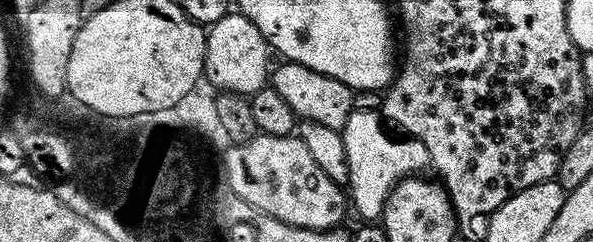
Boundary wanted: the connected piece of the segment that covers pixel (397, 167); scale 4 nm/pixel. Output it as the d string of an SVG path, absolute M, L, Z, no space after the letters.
M356 108L340 132L345 142L345 154L348 156L347 185L350 202L364 220L379 219L395 184L404 178L421 173L430 163L428 150L418 139L396 140L386 134L383 127L385 128L385 125L381 115L375 109L372 111Z

